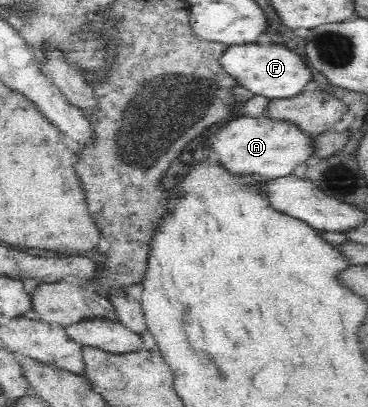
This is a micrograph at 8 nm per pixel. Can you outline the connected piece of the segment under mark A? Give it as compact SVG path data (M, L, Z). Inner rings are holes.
M239 117L212 133L203 143L209 152L218 154L218 161L233 174L255 174L262 179L293 175L295 168L315 156L313 135L291 122L265 117Z

